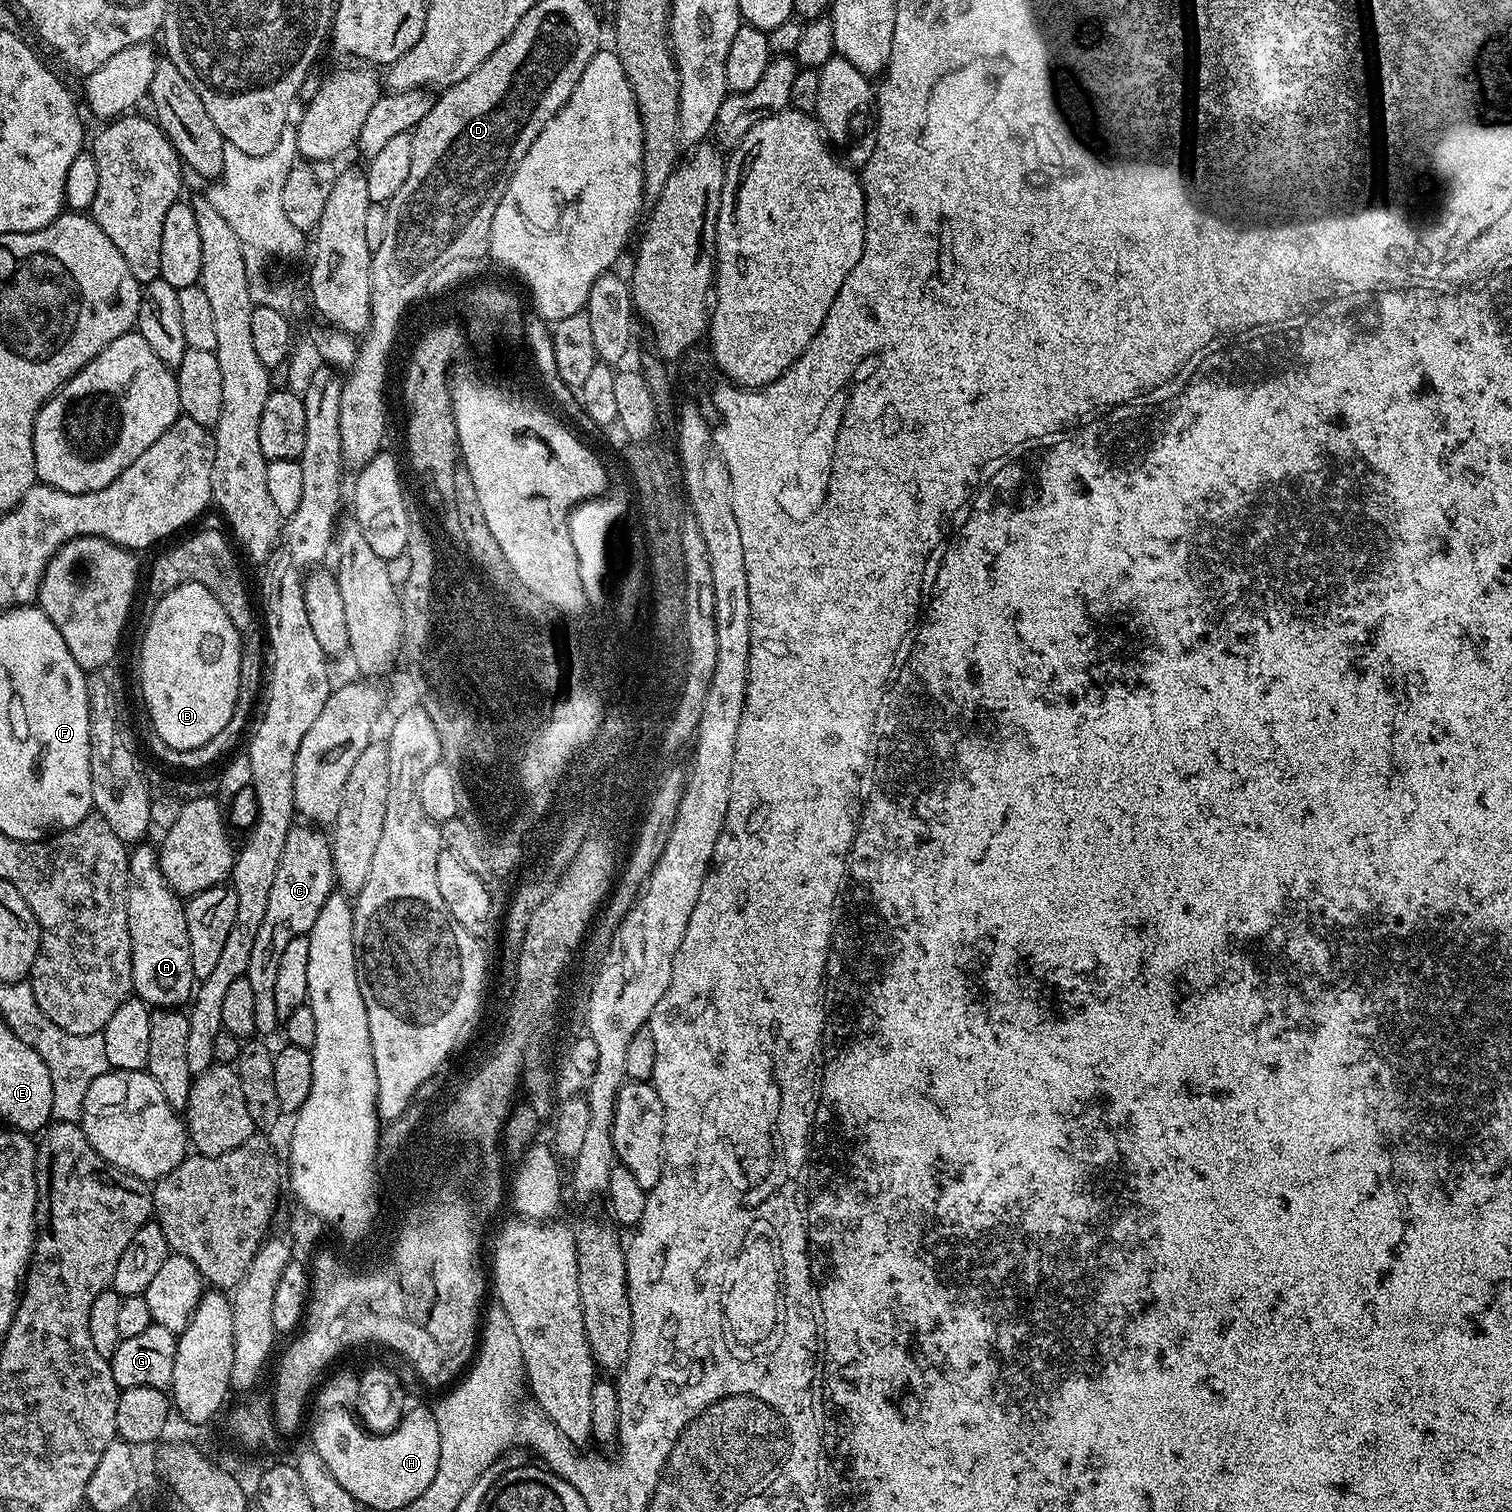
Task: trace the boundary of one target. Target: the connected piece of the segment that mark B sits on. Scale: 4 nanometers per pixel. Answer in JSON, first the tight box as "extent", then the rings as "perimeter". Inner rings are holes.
{"extent":[140,584,240,752],"perimeter":[[[201,584],[178,586],[178,590],[170,590],[170,594],[155,601],[154,607],[140,644],[140,692],[144,695],[144,708],[152,719],[155,739],[179,752],[194,750],[210,742],[230,722],[230,714],[234,714],[240,681],[240,635],[218,598]]]}

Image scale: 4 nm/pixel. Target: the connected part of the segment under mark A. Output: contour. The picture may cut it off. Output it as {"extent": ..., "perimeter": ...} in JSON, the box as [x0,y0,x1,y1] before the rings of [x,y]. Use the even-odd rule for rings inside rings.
{"extent":[128,842,197,1009],"perimeter":[[[141,842],[131,849],[128,857],[128,929],[132,943],[132,991],[153,1009],[180,1008],[187,1005],[194,995],[197,983],[190,966],[190,934],[186,930],[185,901],[166,882],[160,869],[160,854],[148,842]]]}

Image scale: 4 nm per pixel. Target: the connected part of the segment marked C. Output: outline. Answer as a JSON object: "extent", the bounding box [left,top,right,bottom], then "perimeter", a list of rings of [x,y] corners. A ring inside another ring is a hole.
{"extent":[248,822,336,1038],"perimeter":[[[304,822],[293,823],[292,829],[286,834],[286,846],[282,846],[278,874],[274,874],[270,902],[266,902],[266,918],[262,918],[262,926],[258,926],[258,938],[254,938],[254,950],[250,954],[248,967],[248,981],[254,990],[254,1026],[261,1037],[268,1038],[282,1024],[278,1010],[274,1010],[278,958],[282,958],[282,950],[286,950],[286,942],[290,942],[290,938],[307,936],[318,918],[318,910],[326,906],[326,898],[332,896],[336,887],[329,833]]]}

